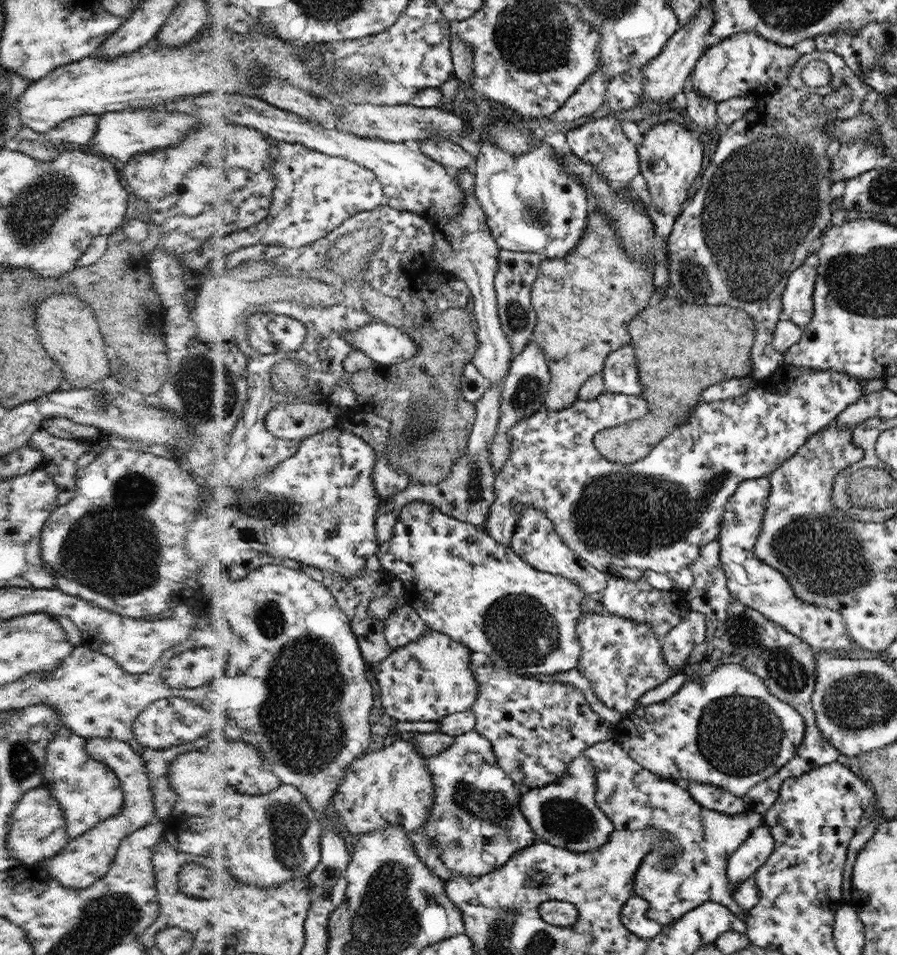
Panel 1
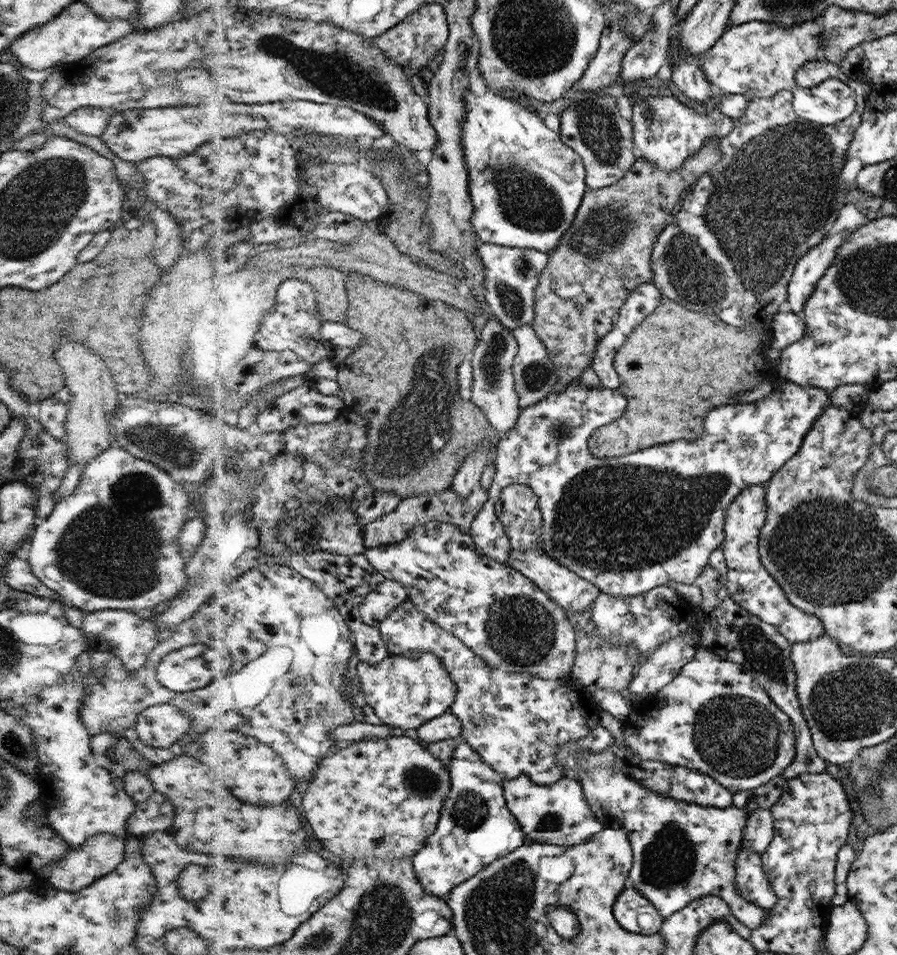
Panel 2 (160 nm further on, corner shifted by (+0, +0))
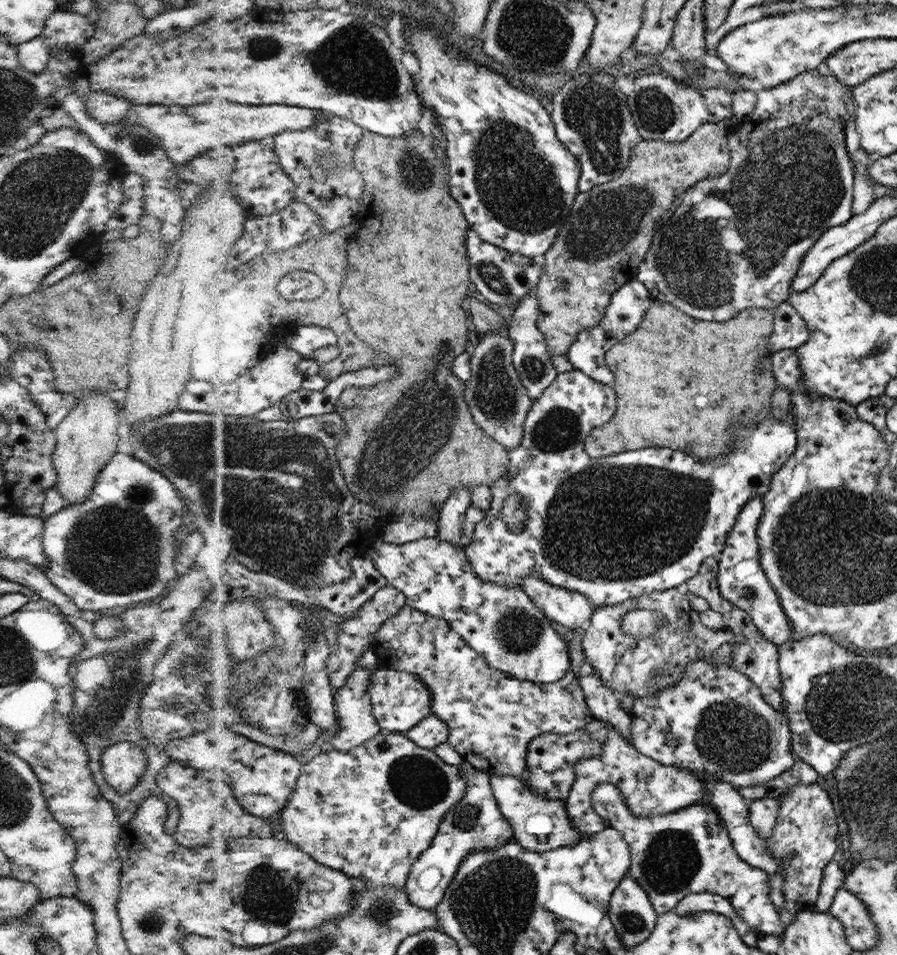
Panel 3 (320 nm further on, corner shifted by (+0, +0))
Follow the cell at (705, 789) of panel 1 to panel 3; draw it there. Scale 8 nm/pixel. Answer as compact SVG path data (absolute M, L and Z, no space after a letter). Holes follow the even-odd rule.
M599 718L599 720L603 721L606 724L606 727L608 728L608 738L607 742L604 744L603 752L601 752L601 755L599 757L595 758L583 758L581 760L577 761L576 764L576 776L575 776L575 782L572 784L572 788L569 791L569 794L563 799L565 801L565 809L567 809L568 816L571 817L573 820L573 823L575 823L575 829L577 832L580 832L581 840L591 836L596 835L598 832L604 831L608 827L608 821L606 821L604 818L596 818L595 817L595 809L592 807L592 790L601 783L607 783L607 784L615 784L617 788L620 789L620 792L623 793L623 797L625 800L625 803L627 803L628 808L631 809L633 816L646 816L649 818L650 816L657 816L657 815L663 815L668 814L669 812L673 812L677 809L684 809L685 807L688 807L689 805L695 805L698 804L699 799L703 799L705 795L708 794L708 784L704 782L704 780L700 779L700 776L697 776L695 771L690 772L690 769L687 768L679 768L677 766L669 766L669 765L663 765L659 764L657 761L653 760L652 757L644 756L643 753L637 752L637 750L633 749L633 746L629 743L629 741L624 740L623 736L620 736L620 733L616 731L615 728L612 728L611 722L607 720L602 720Z

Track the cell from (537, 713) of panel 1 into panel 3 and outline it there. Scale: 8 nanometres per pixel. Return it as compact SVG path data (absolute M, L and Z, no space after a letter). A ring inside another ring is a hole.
M406 605L396 616L383 623L372 645L377 654L378 669L393 668L416 672L420 680L432 691L432 714L449 725L448 743L461 754L463 761L489 775L517 777L527 772L529 742L545 733L565 735L587 726L593 716L589 712L580 681L569 672L555 683L543 684L536 681L521 682L490 666L447 620L420 612Z

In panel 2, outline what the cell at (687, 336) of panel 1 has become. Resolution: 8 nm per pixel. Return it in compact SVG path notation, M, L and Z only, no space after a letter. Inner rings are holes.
M661 297L658 305L648 314L629 334L625 337L623 344L614 354L612 365L620 378L619 390L627 397L627 406L625 413L619 420L614 420L611 424L596 428L588 440L588 447L592 456L597 458L611 458L616 456L630 455L632 452L651 448L655 445L664 445L674 440L695 440L704 434L704 416L715 406L723 406L732 402L734 394L740 394L745 390L751 390L757 384L770 382L775 377L774 367L766 359L766 348L762 347L762 341L765 343L768 336L768 330L758 331L753 327L735 327L723 322L712 312L695 312L687 309L684 305L677 304L676 301Z

